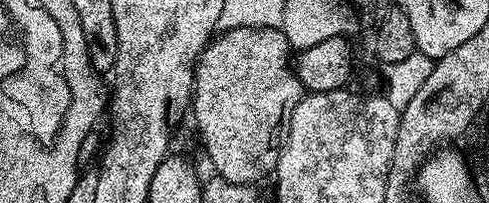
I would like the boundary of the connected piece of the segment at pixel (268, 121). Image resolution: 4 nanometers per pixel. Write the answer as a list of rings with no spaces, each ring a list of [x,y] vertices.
[[[246,27],[234,34],[229,43],[229,48],[225,51],[225,43],[220,37],[214,38],[205,47],[204,53],[197,58],[197,70],[195,72],[195,82],[193,85],[193,97],[191,100],[191,116],[197,122],[197,131],[201,134],[201,143],[205,146],[205,151],[209,154],[209,159],[213,162],[213,167],[220,178],[236,183],[248,183],[250,185],[260,184],[260,179],[264,175],[272,176],[277,170],[277,162],[281,156],[281,150],[285,148],[285,142],[289,135],[292,114],[295,107],[299,105],[303,96],[303,86],[300,77],[297,75],[294,64],[289,61],[291,48],[284,33],[275,27]]]

